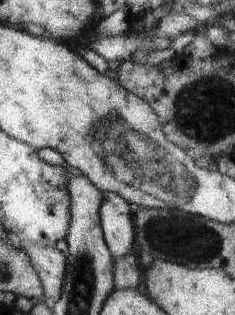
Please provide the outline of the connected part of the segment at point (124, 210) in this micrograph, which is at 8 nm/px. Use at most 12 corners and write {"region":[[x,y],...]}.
{"region":[[101,193],[101,227],[112,257],[128,255],[135,233],[130,204]]}

